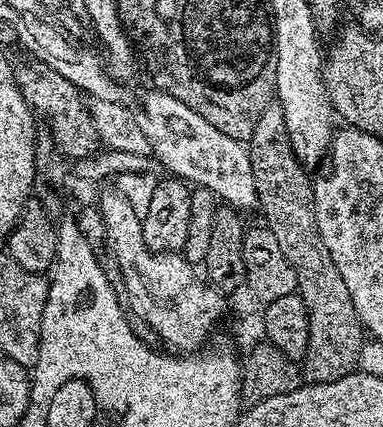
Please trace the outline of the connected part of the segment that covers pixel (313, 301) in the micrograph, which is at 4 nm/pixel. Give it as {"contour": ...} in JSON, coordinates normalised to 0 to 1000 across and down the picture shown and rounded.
{"contour":[[[708,234],[700,253],[679,262],[679,281],[668,281],[668,300],[648,328],[648,349],[666,412],[666,445],[674,452],[671,489],[684,489],[692,529],[731,571],[752,618],[773,637],[778,658],[775,686],[794,703],[794,721],[804,731],[804,824],[783,850],[802,897],[872,895],[927,874],[935,836],[945,822],[950,775],[945,752],[930,740],[930,712],[919,712],[919,693],[898,665],[898,646],[888,646],[888,628],[867,611],[867,590],[856,590],[846,562],[836,553],[836,534],[825,525],[820,494],[820,429],[815,407],[773,365],[762,347],[762,328],[752,328],[752,290],[742,290],[742,253],[721,234]]]}

